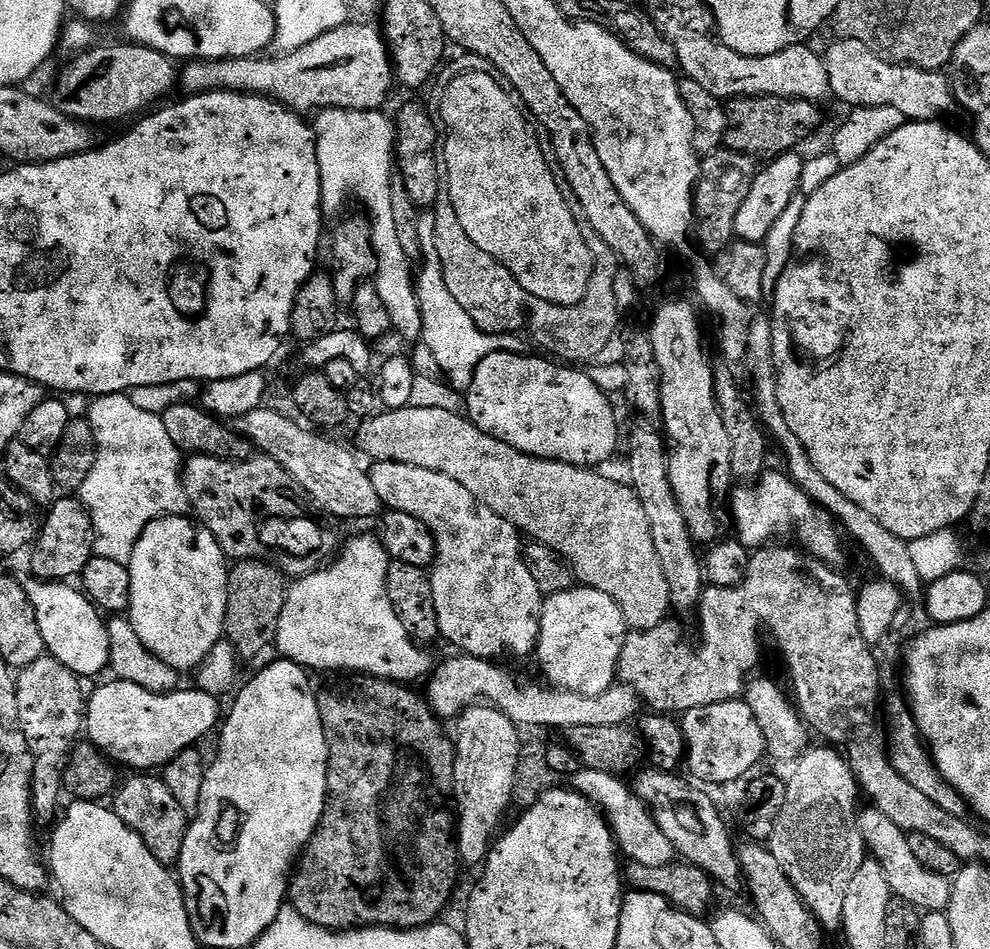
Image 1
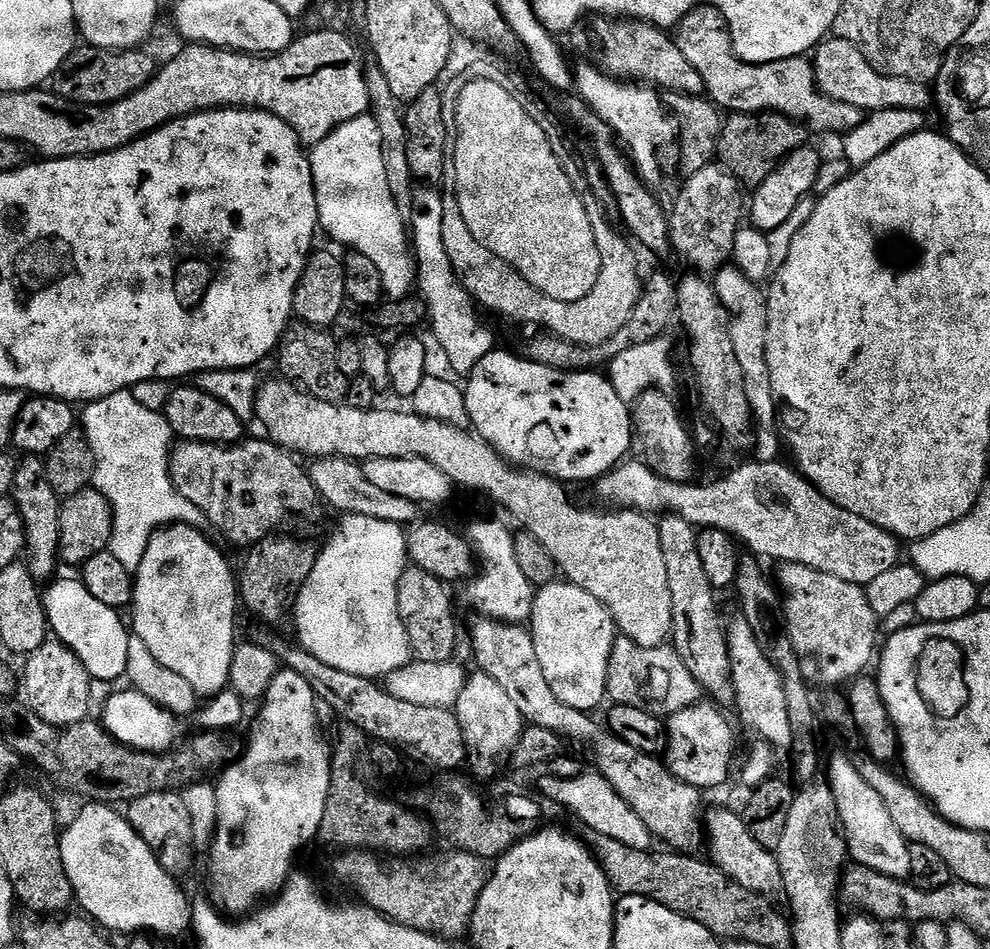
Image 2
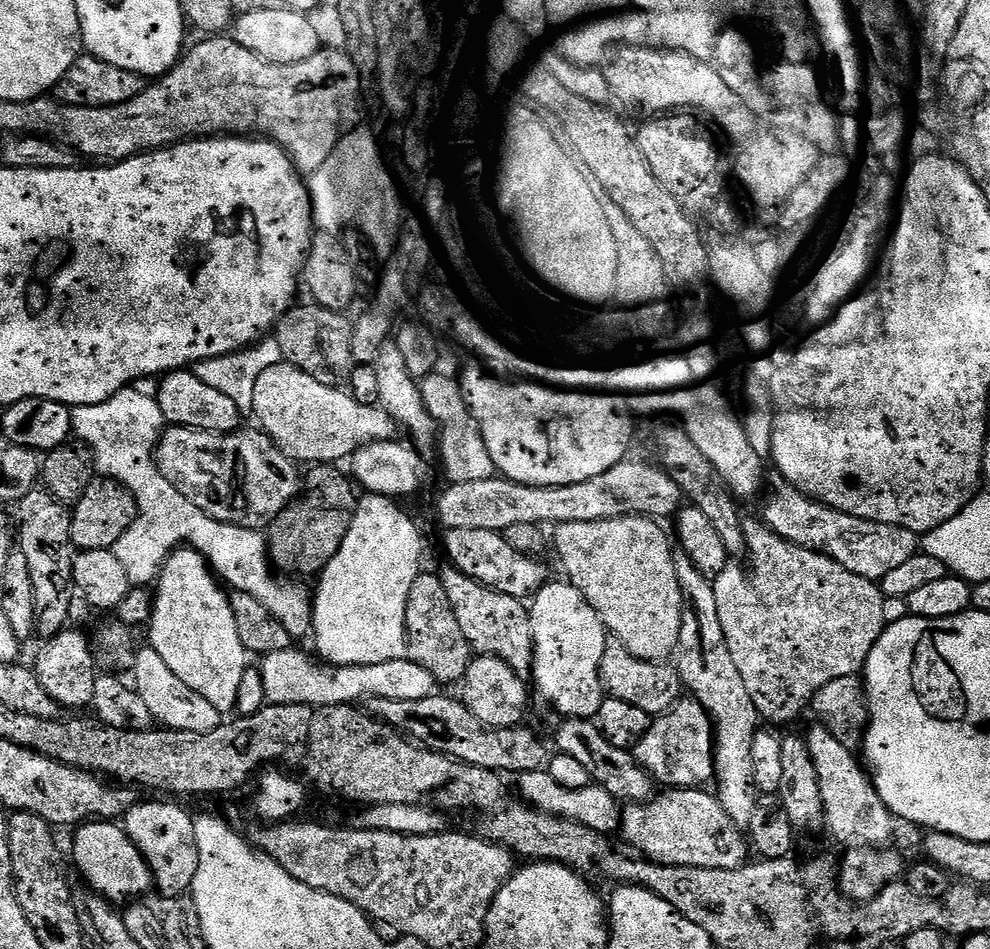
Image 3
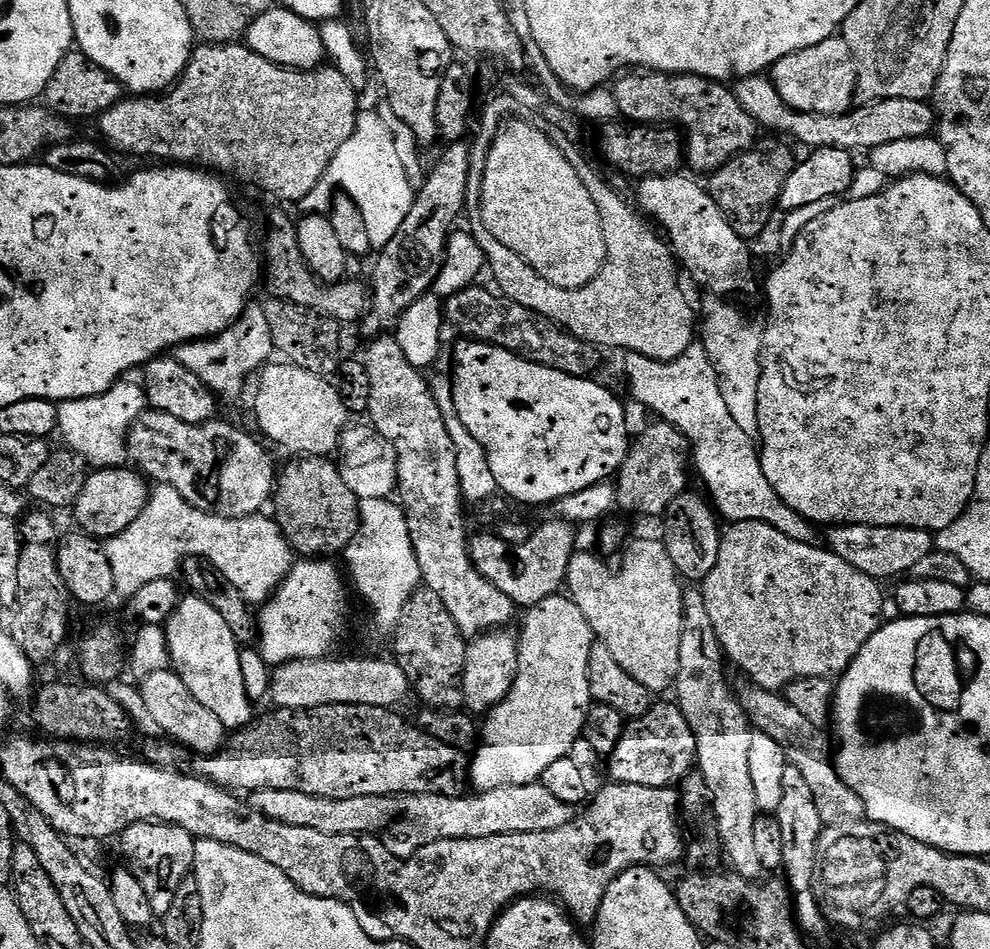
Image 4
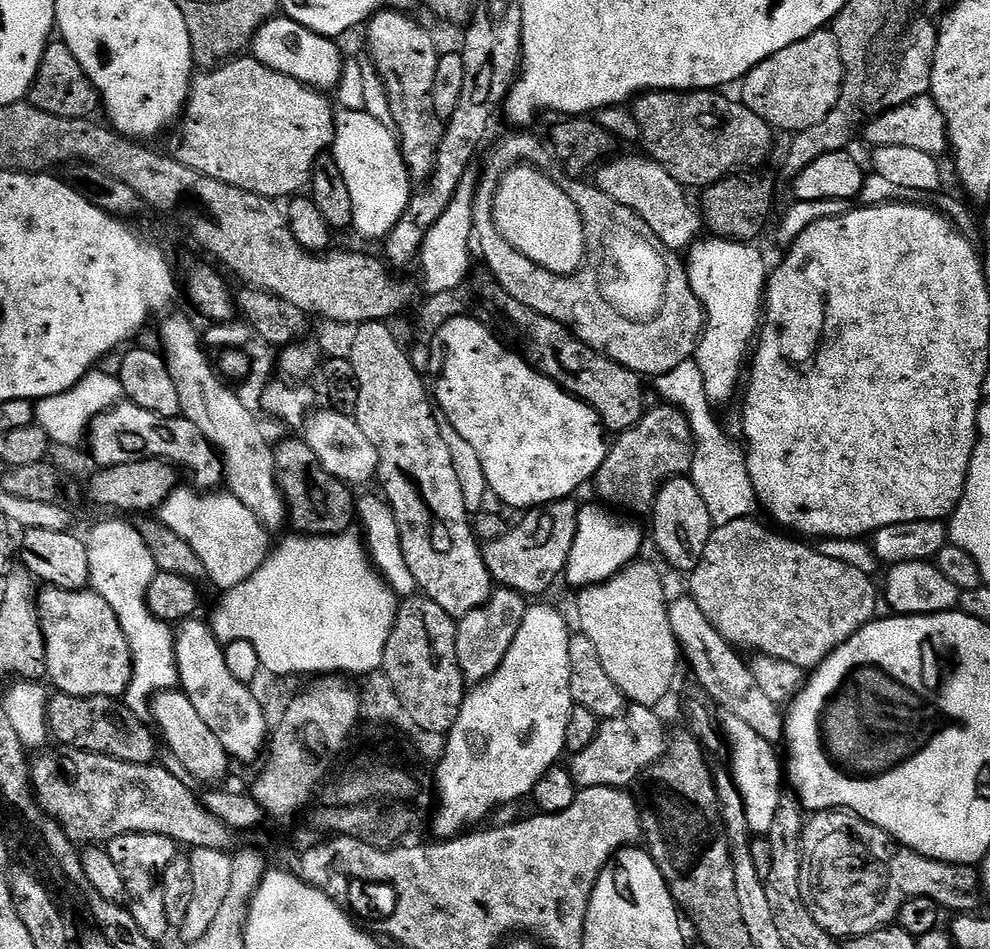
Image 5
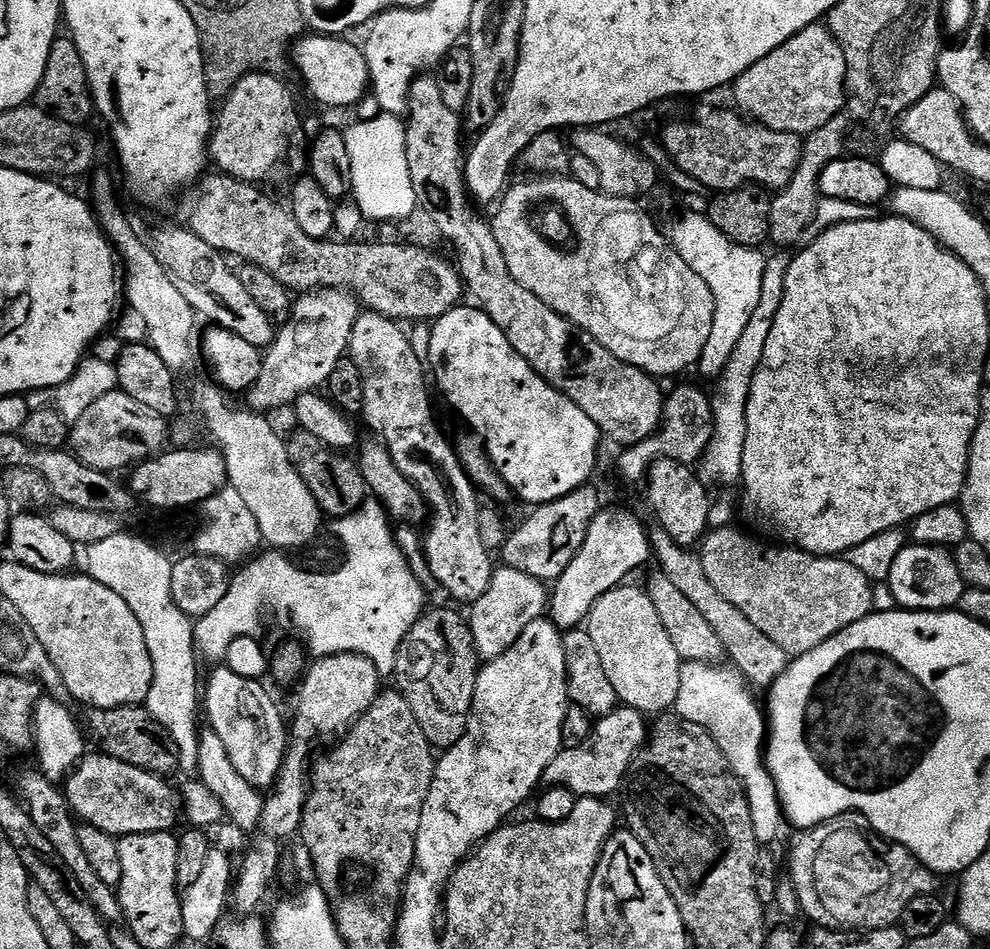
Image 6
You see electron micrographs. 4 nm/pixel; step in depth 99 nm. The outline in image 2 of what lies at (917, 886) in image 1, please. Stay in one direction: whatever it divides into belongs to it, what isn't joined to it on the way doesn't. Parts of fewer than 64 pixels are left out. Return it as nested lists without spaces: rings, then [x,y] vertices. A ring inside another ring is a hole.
[[[836,756],[829,764],[827,761],[826,770],[827,766],[826,782],[831,786],[834,802],[838,806],[849,857],[855,863],[895,880],[911,877],[908,840],[900,833],[898,826],[894,826],[886,806],[882,806],[882,797],[870,787],[866,778],[862,778],[857,761],[852,761],[848,756]]]

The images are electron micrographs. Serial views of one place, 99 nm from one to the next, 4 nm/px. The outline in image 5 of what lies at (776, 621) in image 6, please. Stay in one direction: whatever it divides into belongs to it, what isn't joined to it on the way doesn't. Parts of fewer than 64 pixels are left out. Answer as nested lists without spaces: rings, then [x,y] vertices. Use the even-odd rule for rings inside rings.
[[[756,518],[724,522],[713,531],[712,541],[708,543],[706,549],[706,564],[708,560],[708,588],[712,591],[716,604],[707,605],[706,611],[719,632],[728,639],[729,644],[739,646],[741,649],[753,648],[751,651],[761,656],[773,656],[799,668],[815,670],[831,652],[843,647],[849,639],[859,635],[865,627],[877,619],[878,613],[876,611],[879,610],[880,604],[882,608],[882,592],[881,589],[880,592],[876,589],[876,584],[872,581],[875,579],[869,573],[858,570],[854,566],[846,566],[846,562],[834,562],[834,558],[826,558],[826,554],[822,554],[819,547],[813,546],[811,548],[808,545],[811,543],[805,542],[803,539],[793,538],[791,535],[781,534],[779,531],[776,532],[771,532],[764,524],[759,524]]]

